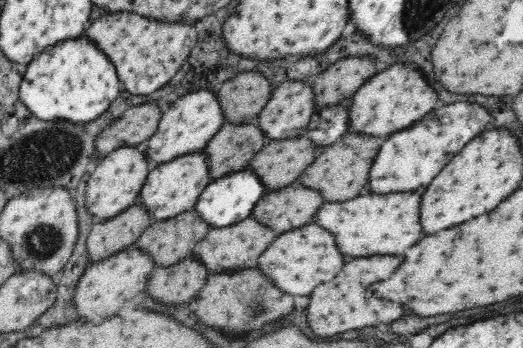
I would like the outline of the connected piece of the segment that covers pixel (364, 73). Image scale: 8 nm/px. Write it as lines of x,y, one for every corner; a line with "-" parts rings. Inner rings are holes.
372,54
349,56
334,62
312,80
316,104
349,103
354,92
375,74
376,60

